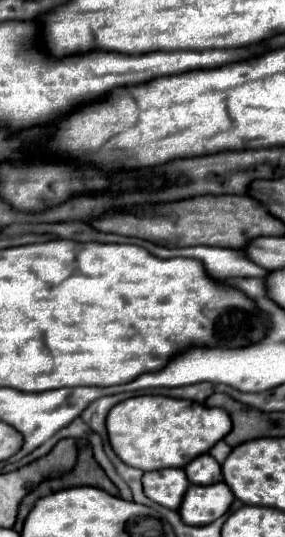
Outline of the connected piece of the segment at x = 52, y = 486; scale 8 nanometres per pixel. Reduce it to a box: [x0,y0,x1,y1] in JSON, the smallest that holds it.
[26,440,118,504]

